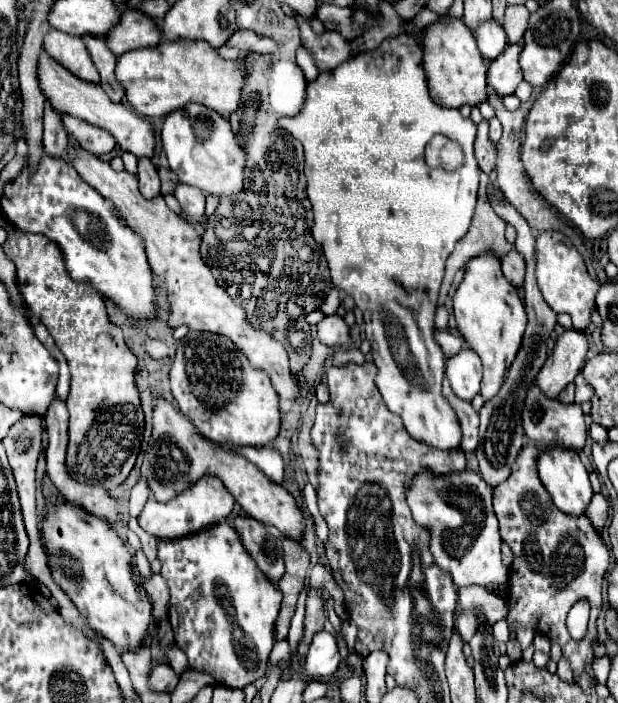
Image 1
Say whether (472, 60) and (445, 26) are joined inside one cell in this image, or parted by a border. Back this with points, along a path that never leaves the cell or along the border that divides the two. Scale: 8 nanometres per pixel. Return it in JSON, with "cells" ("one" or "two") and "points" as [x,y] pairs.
{"cells":"one","points":[[470,60]]}

